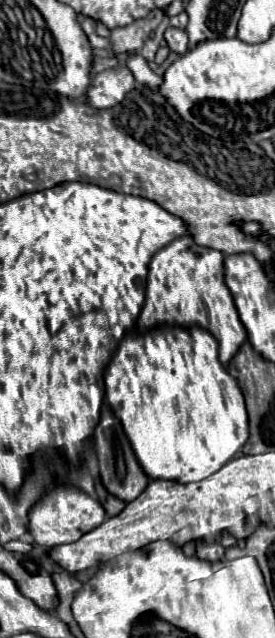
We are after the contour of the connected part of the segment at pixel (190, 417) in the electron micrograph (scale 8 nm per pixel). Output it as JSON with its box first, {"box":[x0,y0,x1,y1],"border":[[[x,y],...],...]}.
{"box":[105,325,249,483],"border":[[[163,325],[125,335],[105,371],[105,393],[149,479],[173,479],[179,483],[201,481],[219,471],[249,437],[243,393],[219,363],[215,337],[195,325]]]}

